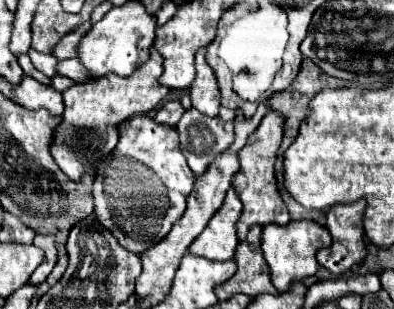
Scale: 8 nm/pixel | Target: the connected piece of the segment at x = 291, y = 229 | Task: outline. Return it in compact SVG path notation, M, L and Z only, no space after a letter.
M303 219L303 221L289 221L287 225L267 225L267 227L263 227L261 249L263 249L265 259L269 263L273 285L281 293L287 293L295 281L301 281L309 275L315 275L317 273L315 253L321 247L329 247L329 245L331 245L329 231L315 221Z

